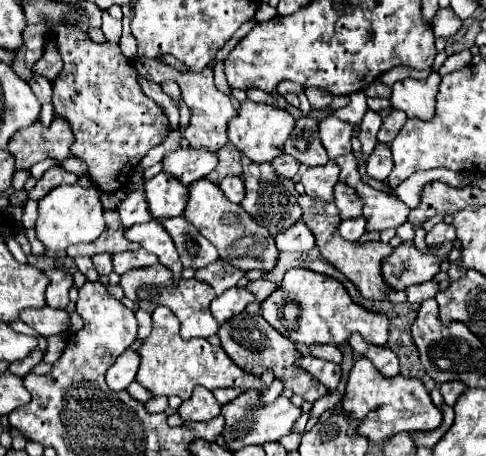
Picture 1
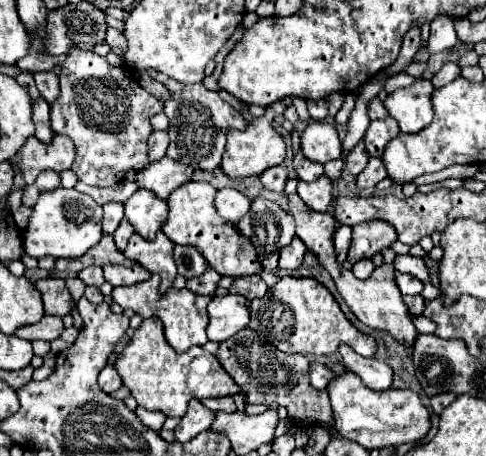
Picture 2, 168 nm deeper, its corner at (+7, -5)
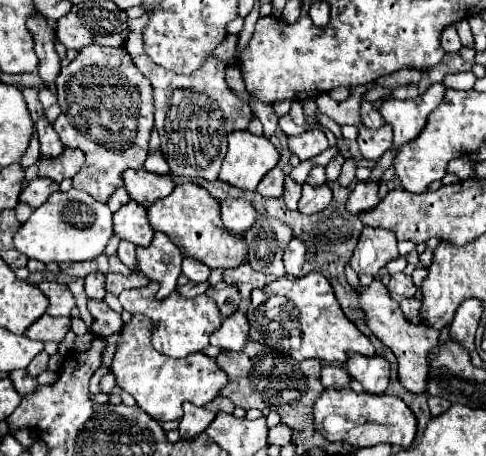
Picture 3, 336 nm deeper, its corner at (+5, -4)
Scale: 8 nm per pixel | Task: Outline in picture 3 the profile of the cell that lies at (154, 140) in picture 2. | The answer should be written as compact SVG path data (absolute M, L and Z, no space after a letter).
M161 151L149 153L149 155L147 155L145 171L149 171L149 173L159 173L159 175L167 175L167 173L169 173L169 165L163 161Z

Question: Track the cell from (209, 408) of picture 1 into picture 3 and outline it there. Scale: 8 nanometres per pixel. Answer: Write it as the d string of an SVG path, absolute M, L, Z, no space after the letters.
M185 403L183 409L185 409L185 415L179 423L181 439L193 439L195 435L203 433L209 427L209 423L215 419L215 413L205 407L195 407L191 403Z

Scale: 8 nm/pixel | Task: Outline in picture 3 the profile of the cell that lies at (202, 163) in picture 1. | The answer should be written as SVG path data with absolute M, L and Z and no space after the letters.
M127 169L123 173L123 187L127 189L129 197L135 203L149 207L157 199L167 197L173 191L175 183L169 175L153 175L153 173L147 173L145 169L141 171Z

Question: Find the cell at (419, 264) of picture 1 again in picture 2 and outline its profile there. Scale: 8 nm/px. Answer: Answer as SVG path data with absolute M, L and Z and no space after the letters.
M395 270L395 284L399 286L401 294L421 294L423 290L423 282L409 276L409 274L401 274Z

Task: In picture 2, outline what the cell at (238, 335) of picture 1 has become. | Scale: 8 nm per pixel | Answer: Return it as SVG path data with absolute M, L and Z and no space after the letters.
M243 328L233 338L219 344L217 360L237 382L241 392L247 394L247 402L253 404L277 404L285 406L291 420L309 416L315 424L331 426L331 404L327 390L317 390L309 384L309 360L303 354L285 354L271 342L265 342L255 330Z

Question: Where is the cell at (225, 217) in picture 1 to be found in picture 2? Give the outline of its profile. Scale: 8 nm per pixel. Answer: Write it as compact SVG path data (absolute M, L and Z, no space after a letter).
M187 182L185 186L177 188L167 198L169 218L163 224L163 232L175 244L189 244L189 246L195 246L197 250L201 250L201 254L205 256L209 266L215 272L219 272L221 276L239 278L239 276L257 274L261 270L261 262L259 262L259 256L257 256L253 244L249 242L249 238L245 238L241 234L241 230L233 222L225 222L217 214L215 204L213 204L215 192L217 190L213 186L209 186L207 182Z

